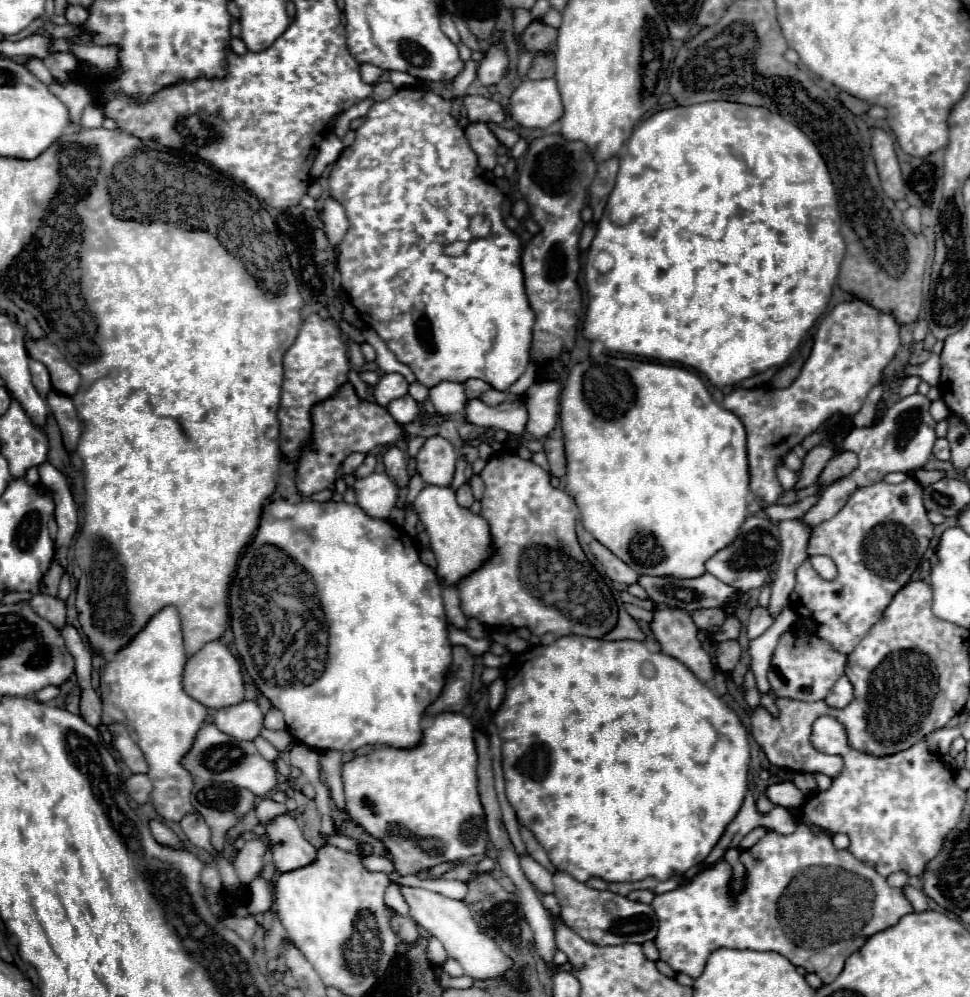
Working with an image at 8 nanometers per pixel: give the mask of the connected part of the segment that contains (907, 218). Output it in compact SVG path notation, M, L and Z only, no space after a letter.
M914 207L906 209L906 211L904 211L904 223L906 223L908 229L918 231L918 229L920 229L920 213L918 213L918 209L914 209Z

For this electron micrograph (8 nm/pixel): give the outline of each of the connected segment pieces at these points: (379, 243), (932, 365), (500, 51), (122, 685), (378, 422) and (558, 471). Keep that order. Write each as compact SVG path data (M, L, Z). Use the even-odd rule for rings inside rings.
M398 89L390 99L378 101L370 107L368 115L364 117L364 123L356 129L356 141L346 147L338 161L334 163L334 169L330 173L330 197L336 199L348 215L348 233L344 235L340 243L340 275L342 275L342 289L348 293L350 303L358 309L360 319L364 325L372 327L380 339L388 345L388 349L402 361L406 363L416 379L426 385L434 387L442 381L454 381L454 383L464 383L470 377L478 377L488 381L494 389L506 391L528 367L530 361L530 341L532 341L532 325L534 325L534 313L526 301L526 291L524 291L524 281L522 281L522 269L520 269L520 241L516 235L500 223L500 203L502 203L502 193L498 191L496 185L488 183L480 175L476 175L476 153L470 149L468 139L464 135L464 129L458 125L458 121L452 115L452 101L436 95L434 91L426 89ZM484 215L490 219L490 233L486 237L474 237L468 231L468 223L472 217ZM464 239L468 241L468 251L460 257L446 257L442 255L442 247L456 241Z
M936 353L930 355L930 359L920 365L920 367L912 367L912 365L904 365L904 377L906 375L918 375L920 379L924 379L926 383L936 383L938 385L938 379L940 379L940 357Z
M494 45L488 49L486 53L486 59L480 61L478 65L478 79L482 85L492 85L492 83L498 83L500 77L504 75L504 69L506 69L506 51L502 45Z
M166 605L100 671L104 723L122 719L136 733L138 745L150 765L148 777L154 783L152 803L166 821L180 821L186 813L194 811L190 805L192 777L182 769L180 761L208 715L208 709L182 689L184 663L180 615L176 607Z
M352 383L340 385L332 397L318 401L310 411L310 417L312 417L312 439L302 449L296 467L298 491L304 497L328 489L336 479L336 469L348 455L370 453L374 447L396 443L402 437L400 425L394 421L388 409L378 403L360 399Z
M546 439L544 441L544 453L548 457L550 473L558 479L564 479L566 475L566 459L564 459L564 443L562 439Z

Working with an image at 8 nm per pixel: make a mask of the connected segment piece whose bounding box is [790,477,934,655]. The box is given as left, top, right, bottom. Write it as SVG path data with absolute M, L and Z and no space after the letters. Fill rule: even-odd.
M914 477L906 479L900 485L890 485L882 481L854 491L848 503L830 521L824 521L822 525L814 527L812 537L808 541L808 557L814 555L832 557L838 567L838 577L834 581L824 581L810 565L810 559L806 559L796 571L796 587L790 595L794 611L798 611L798 615L802 617L818 621L822 627L818 627L816 635L830 641L836 651L848 655L862 641L862 637L866 637L870 627L882 617L894 593L908 583L926 547L930 545L932 535L934 535L934 525L930 523L926 509L922 505L922 485ZM902 495L906 495L906 501L900 499Z

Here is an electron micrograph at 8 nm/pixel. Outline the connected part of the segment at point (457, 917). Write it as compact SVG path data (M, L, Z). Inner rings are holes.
M400 885L400 893L410 907L410 917L422 929L426 929L430 935L442 941L448 955L454 957L462 965L464 975L474 977L474 979L490 979L490 977L500 979L504 971L512 965L512 961L498 949L498 945L478 929L478 923L474 921L470 909L462 901L456 901L456 899L450 899L450 897L444 897L440 893L432 893L426 889L404 887L404 885Z

